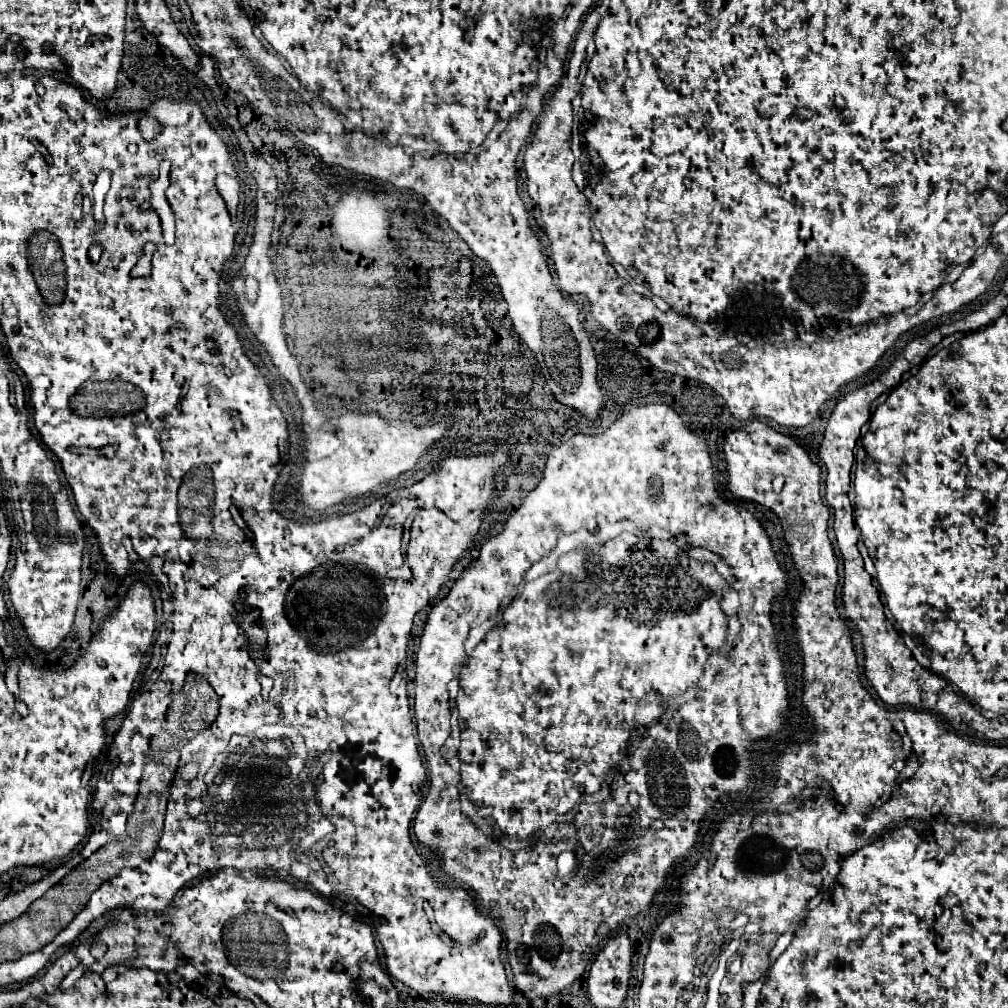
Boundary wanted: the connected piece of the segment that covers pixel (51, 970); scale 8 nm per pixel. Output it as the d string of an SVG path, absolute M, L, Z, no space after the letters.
M56 964L48 967L47 973L42 976L42 980L44 980L44 993L54 993L67 973L67 970Z

